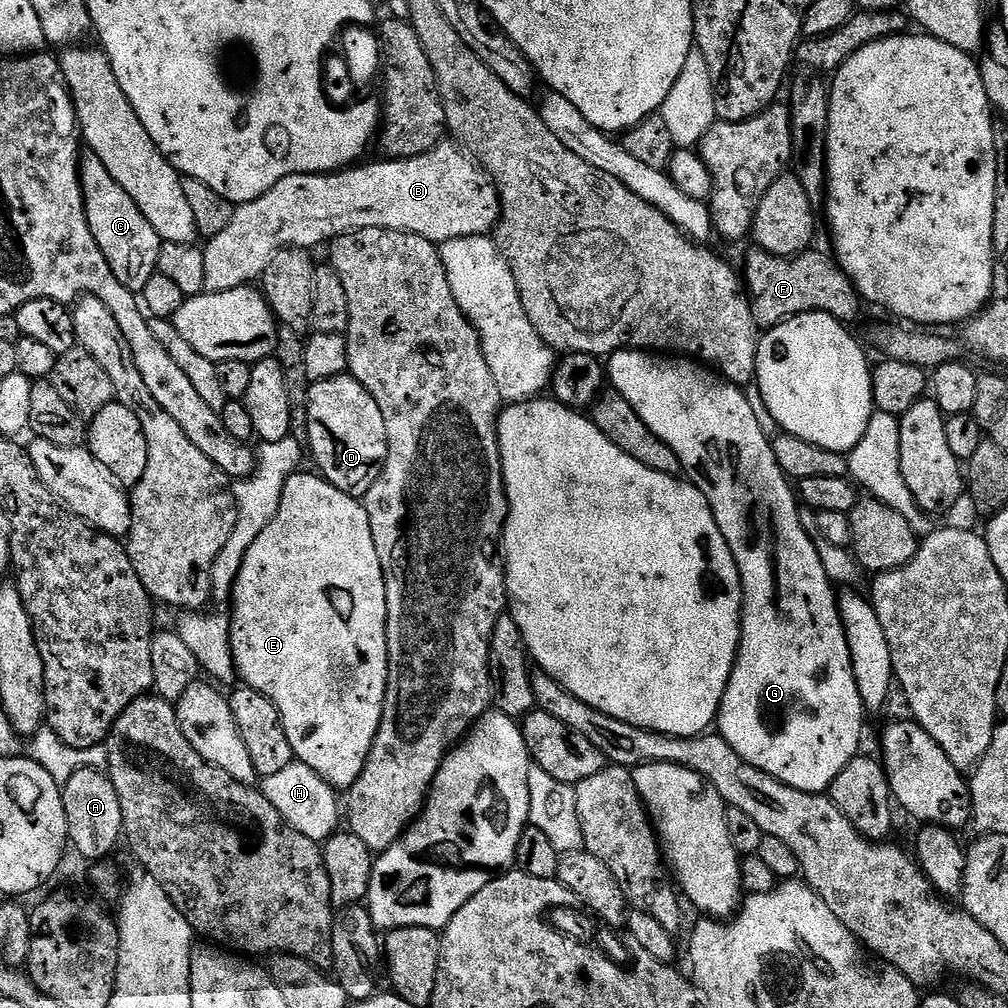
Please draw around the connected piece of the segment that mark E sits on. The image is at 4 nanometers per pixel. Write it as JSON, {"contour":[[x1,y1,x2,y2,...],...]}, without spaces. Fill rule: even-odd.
{"contour":[[297,470,286,482,278,514,270,526,258,534,258,539,238,570,236,585,232,591,230,615,232,617,232,653,236,663,236,675,247,687,258,690,278,706,286,738,290,738,292,755,299,763,310,766,331,788,347,790,354,786,358,774,368,761,378,726,382,722,382,706,386,698,388,681,388,655,386,654,386,582,382,574,382,562,378,562,378,550,374,550,374,534,370,534,370,518,363,503,357,497,338,490,319,474]]}

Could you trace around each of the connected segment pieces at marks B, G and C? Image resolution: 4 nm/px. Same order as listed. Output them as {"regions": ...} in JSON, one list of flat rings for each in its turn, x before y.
{"regions":[[[445,138,430,150,405,160,380,158,377,164,363,164,338,172,290,174,274,182,274,186,266,190,266,194,254,198,254,202,236,205,234,218,230,218,226,230,203,245,206,258,204,292,225,292,251,285,263,277,270,258,283,248,312,250,315,244,327,245,347,232,371,228,398,230,418,234,439,246,454,238,488,236,500,220,500,195,491,176,451,139]],[[622,348,613,352,606,360,606,376,611,387,634,406,634,414,654,430,654,434,663,444,670,446,674,454,678,454,683,475,706,498,714,518,718,522,718,530,722,530,722,538,726,538,726,546,730,546,730,554,734,554,734,562,738,566,738,574,744,591,744,610,740,617,740,648,736,651,736,661,730,674,730,682,724,691,718,713,718,734,741,756,746,763,770,774,775,780,780,780,786,786,794,786,794,790,803,792,827,793,831,789,834,778,842,774,842,766,850,762,861,751,860,739,864,736,864,703,858,694,858,682,854,682,854,670,850,662,850,646,846,646,846,630,842,626,838,592,832,579,822,566,822,558,818,558,816,540,806,534,805,521,800,520,801,505,797,493,782,466,778,466,778,458,774,458,774,450,769,433,764,433,752,404,743,387,724,379,715,371,706,370,703,363,679,354,657,354,651,350]],[[90,151,80,157,80,185,84,195,86,222,90,222,90,234,94,234,94,242,98,242,98,250,106,254,106,262,110,262,110,270,114,270,114,278,131,290,140,294,152,275,158,272,158,254,162,243,159,234,146,222,146,214,138,210,134,198,114,182,110,170,106,170,102,158]]]}

